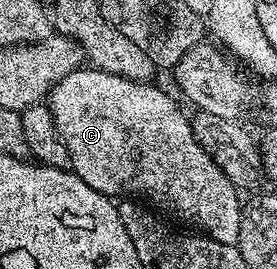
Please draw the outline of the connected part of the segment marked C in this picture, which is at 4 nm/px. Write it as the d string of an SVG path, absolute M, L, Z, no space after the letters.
M83 66L75 70L68 78L64 78L50 91L48 103L50 113L54 116L54 125L62 136L64 146L68 146L70 157L72 158L72 170L84 182L88 182L88 186L92 186L92 190L96 190L100 194L111 198L141 198L143 201L151 202L162 206L170 213L178 216L182 221L188 223L185 225L197 228L199 233L210 236L216 242L224 242L225 244L237 245L240 238L240 222L244 211L243 205L240 206L240 195L237 185L233 184L224 174L212 157L207 154L198 140L195 138L193 123L191 119L185 116L179 104L166 92L158 88L154 82L139 82L129 80L123 76L117 76L111 72L101 72L99 68Z

